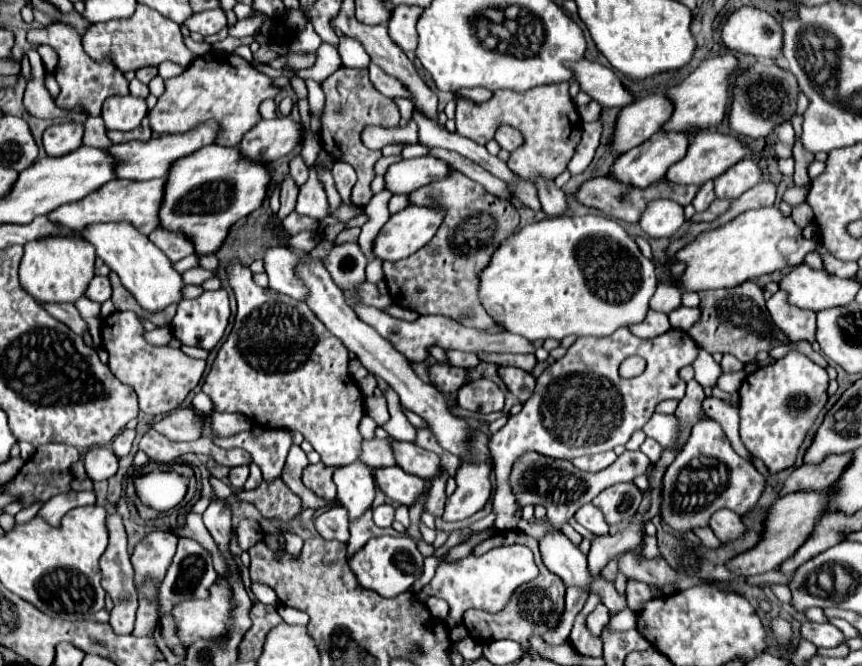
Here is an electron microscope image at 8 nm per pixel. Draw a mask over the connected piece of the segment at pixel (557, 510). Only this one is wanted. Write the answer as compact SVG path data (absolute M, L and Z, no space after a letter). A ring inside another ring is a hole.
M626 450L622 456L618 456L618 460L612 466L608 466L606 470L602 470L598 474L590 474L590 472L582 472L582 470L574 468L572 462L544 458L540 454L528 452L516 460L516 464L512 468L510 484L522 506L526 506L526 504L546 506L550 524L554 528L562 528L562 524L566 524L576 514L578 508L592 502L592 498L598 496L604 488L618 484L618 482L632 482L638 474L646 472L648 464L650 464L650 460L640 450L636 450L636 452Z

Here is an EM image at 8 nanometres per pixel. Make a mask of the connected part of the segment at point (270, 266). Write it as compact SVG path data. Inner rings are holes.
M284 246L268 248L264 264L272 290L282 292L298 302L306 302L308 288L304 288L304 282L300 282L300 278L296 276L296 266L300 264L300 258L292 250Z

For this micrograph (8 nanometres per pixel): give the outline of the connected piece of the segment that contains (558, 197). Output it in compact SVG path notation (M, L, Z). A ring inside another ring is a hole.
M540 178L540 182L536 182L536 188L538 188L538 196L540 196L540 202L542 202L542 210L546 216L560 216L568 210L568 200L564 196L562 190L558 190L554 186L554 182L544 182L544 178Z

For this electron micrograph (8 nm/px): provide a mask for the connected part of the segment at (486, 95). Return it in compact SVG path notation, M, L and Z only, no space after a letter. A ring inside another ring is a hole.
M478 86L478 88L460 88L460 90L456 90L456 92L458 92L460 96L466 96L466 98L470 98L470 100L474 100L476 103L489 100L493 94L490 90L482 88L482 86Z

